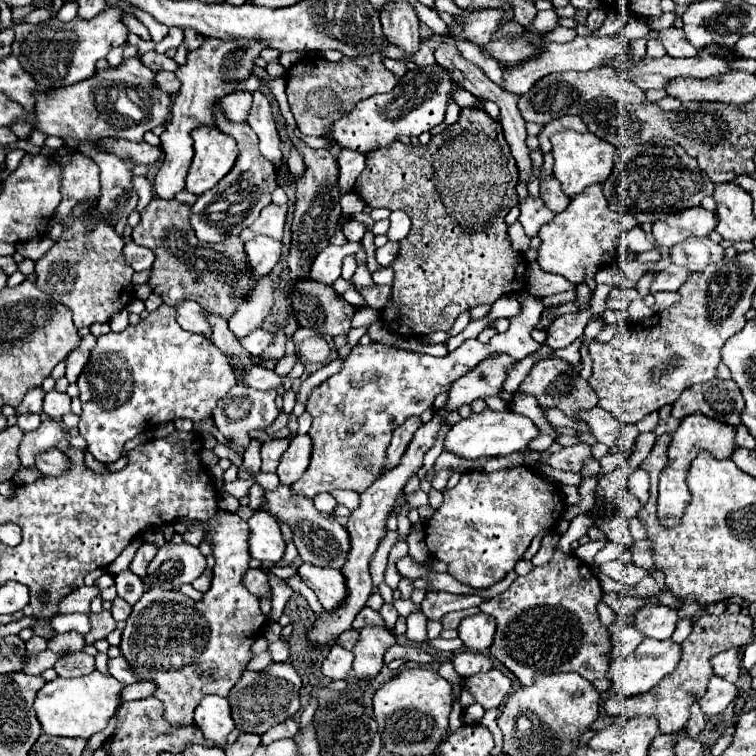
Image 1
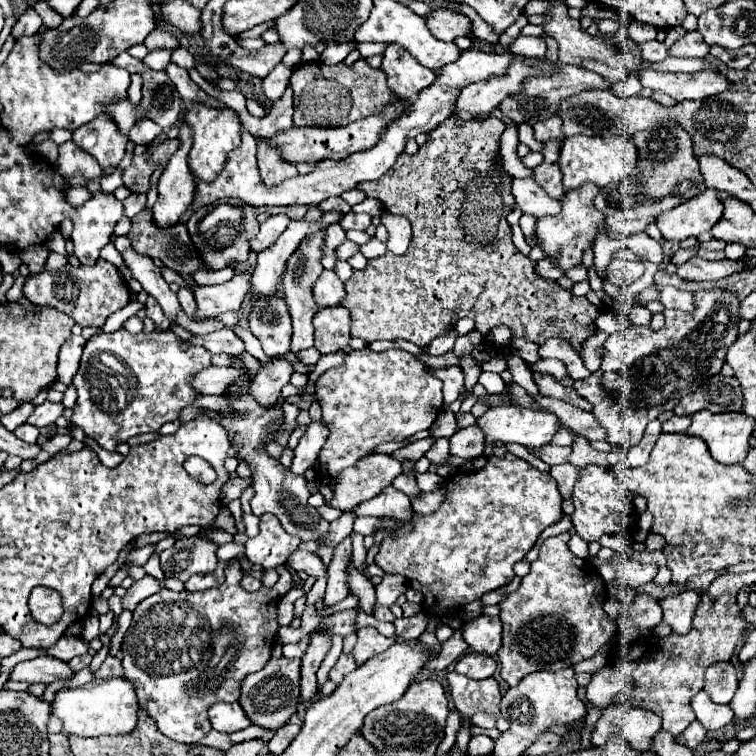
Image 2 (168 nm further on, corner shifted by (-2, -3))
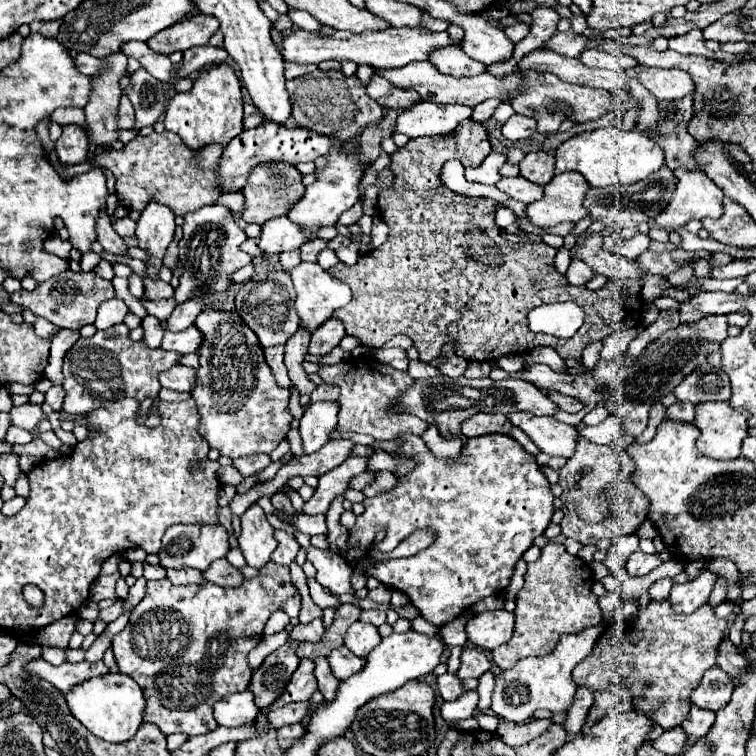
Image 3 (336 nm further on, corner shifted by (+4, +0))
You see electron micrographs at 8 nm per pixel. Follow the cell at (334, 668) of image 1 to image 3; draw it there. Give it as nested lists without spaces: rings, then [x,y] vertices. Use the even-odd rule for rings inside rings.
[[[340,646],[330,652],[328,664],[332,668],[332,674],[338,680],[346,680],[346,678],[354,676],[356,672],[360,672],[360,668],[364,668],[364,658],[358,658],[346,646]]]

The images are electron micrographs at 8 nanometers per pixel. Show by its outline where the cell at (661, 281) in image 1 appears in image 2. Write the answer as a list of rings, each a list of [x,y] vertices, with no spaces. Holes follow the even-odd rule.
[[[692,257],[682,267],[676,269],[676,275],[684,281],[720,281],[736,271],[740,271],[740,263],[730,259],[706,261],[700,257]]]

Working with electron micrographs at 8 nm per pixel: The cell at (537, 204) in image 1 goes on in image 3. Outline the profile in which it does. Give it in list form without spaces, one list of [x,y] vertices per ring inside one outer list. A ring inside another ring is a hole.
[[[516,176],[516,178],[502,178],[496,188],[504,194],[508,194],[510,198],[514,200],[520,200],[524,204],[530,204],[530,202],[536,202],[542,198],[542,188],[524,180],[522,176]]]

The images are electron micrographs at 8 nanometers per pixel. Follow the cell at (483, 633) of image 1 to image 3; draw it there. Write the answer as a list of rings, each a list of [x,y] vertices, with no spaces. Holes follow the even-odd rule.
[[[494,610],[480,612],[468,620],[466,632],[468,640],[484,650],[494,650],[512,638],[514,628],[514,612]]]

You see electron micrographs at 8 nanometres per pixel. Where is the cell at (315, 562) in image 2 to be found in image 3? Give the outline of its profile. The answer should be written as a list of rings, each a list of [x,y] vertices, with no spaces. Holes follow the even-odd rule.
[[[274,530],[274,536],[278,540],[278,548],[272,552],[270,560],[276,564],[292,564],[300,550],[300,544],[294,540],[292,534],[288,534],[284,530]]]

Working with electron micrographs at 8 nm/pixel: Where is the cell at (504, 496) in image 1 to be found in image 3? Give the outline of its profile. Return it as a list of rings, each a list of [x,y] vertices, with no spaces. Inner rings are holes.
[[[400,434],[394,440],[398,442],[398,450],[390,456],[410,458],[416,462],[416,468],[406,476],[394,474],[398,482],[390,492],[382,492],[374,498],[364,498],[364,514],[356,518],[354,528],[348,532],[348,548],[342,552],[342,558],[348,562],[352,572],[366,578],[372,576],[378,582],[404,592],[416,606],[420,616],[432,626],[440,628],[458,618],[478,600],[506,590],[516,562],[532,546],[534,538],[542,536],[548,528],[554,514],[554,496],[550,494],[550,484],[542,474],[536,458],[530,452],[524,452],[518,442],[512,442],[512,438],[504,434],[484,434],[468,438],[460,454],[454,458],[436,458],[418,434]],[[426,526],[438,532],[436,542],[430,548],[410,558],[372,562],[372,550],[390,552],[416,528]],[[378,528],[386,528],[386,538],[382,542],[374,542]]]

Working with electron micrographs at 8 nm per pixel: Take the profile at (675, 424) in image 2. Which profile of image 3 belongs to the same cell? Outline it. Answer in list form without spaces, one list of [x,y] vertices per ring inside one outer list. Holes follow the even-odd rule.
[[[676,402],[672,404],[668,410],[666,410],[666,416],[668,418],[674,418],[674,420],[688,420],[692,422],[694,420],[694,404],[688,404],[688,402]]]

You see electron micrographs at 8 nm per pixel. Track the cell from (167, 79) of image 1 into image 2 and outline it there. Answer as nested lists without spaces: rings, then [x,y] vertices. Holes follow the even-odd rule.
[[[146,71],[142,73],[142,107],[146,109],[146,117],[156,121],[162,129],[168,129],[172,127],[178,119],[180,119],[180,113],[182,113],[182,99],[178,95],[178,89],[174,87],[174,83],[170,83],[166,71]]]

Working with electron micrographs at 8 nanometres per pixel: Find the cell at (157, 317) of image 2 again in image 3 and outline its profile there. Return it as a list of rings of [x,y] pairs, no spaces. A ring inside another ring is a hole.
[[[146,316],[146,318],[142,320],[142,328],[144,328],[144,338],[142,338],[144,344],[146,344],[148,348],[160,348],[164,330],[162,330],[158,318],[154,318],[154,316]]]

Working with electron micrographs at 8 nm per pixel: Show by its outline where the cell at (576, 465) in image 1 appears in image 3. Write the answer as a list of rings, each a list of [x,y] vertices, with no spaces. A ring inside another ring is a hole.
[[[476,414],[460,424],[460,432],[468,438],[482,436],[482,434],[494,434],[494,432],[508,434],[514,440],[518,440],[524,446],[524,450],[534,454],[538,460],[542,458],[542,452],[532,444],[532,440],[528,440],[528,436],[524,436],[524,432],[520,428],[516,428],[504,414]]]

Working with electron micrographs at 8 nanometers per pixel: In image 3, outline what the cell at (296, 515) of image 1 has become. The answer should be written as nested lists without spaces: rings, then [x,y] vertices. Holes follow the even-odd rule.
[[[208,308],[200,312],[194,326],[204,332],[204,344],[198,350],[200,366],[196,368],[196,386],[190,392],[200,414],[200,436],[210,448],[232,460],[250,454],[269,454],[286,440],[290,430],[290,388],[276,384],[264,360],[264,348],[236,310]]]

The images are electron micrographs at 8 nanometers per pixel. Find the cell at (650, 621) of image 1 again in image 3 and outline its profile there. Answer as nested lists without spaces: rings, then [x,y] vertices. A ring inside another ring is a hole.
[[[702,568],[700,576],[696,576],[694,580],[690,580],[686,584],[674,584],[670,598],[668,598],[672,602],[674,612],[676,614],[692,614],[702,604],[706,604],[716,578],[718,576],[714,572],[710,572],[708,568]]]

